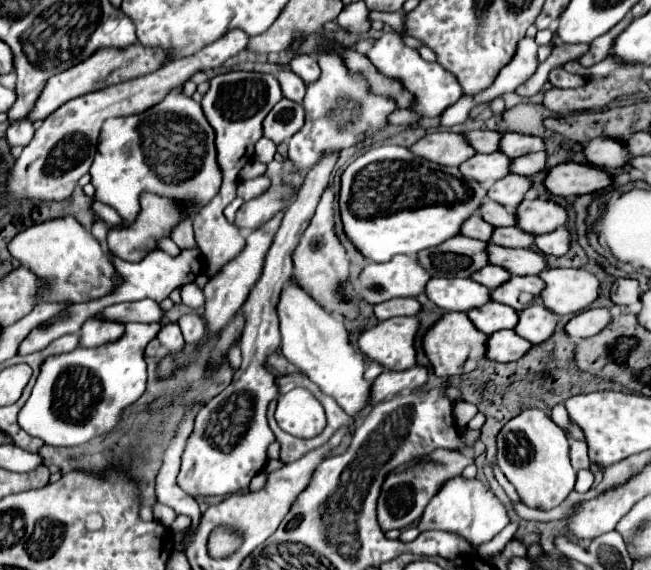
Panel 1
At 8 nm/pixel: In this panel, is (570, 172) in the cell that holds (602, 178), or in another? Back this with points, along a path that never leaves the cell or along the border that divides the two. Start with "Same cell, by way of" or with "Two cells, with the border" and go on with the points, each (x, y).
Same cell, by way of (586, 178)

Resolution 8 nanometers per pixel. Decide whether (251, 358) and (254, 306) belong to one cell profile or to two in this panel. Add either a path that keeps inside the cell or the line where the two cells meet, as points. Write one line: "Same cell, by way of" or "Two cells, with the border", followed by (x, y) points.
Same cell, by way of (249, 332)

